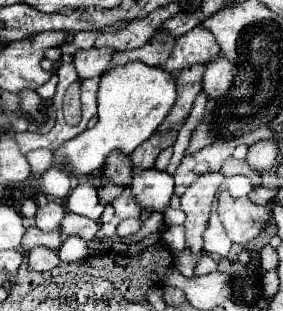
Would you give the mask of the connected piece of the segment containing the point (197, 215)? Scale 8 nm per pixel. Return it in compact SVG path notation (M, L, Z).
M205 173L181 195L181 209L187 215L183 223L185 249L193 255L203 253L203 231L207 229L211 203L219 195L221 185L223 185L221 173Z

